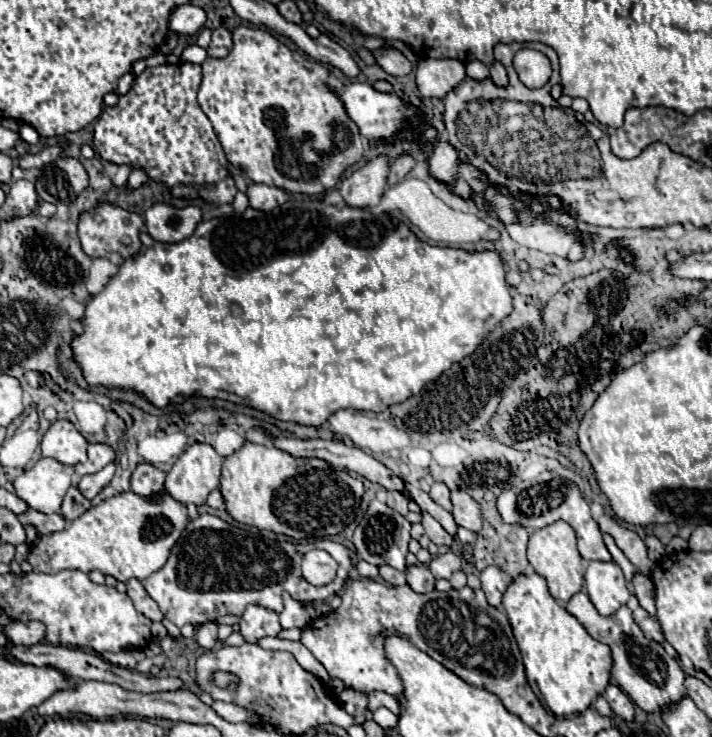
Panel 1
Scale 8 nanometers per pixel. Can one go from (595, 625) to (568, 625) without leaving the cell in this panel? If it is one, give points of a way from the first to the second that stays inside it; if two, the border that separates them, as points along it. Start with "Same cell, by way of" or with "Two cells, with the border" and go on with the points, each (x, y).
Two cells, with the border (565, 605), (566, 610), (576, 617), (576, 620), (586, 628), (586, 632), (592, 638), (610, 647), (612, 682)

